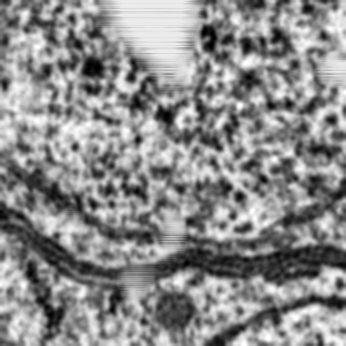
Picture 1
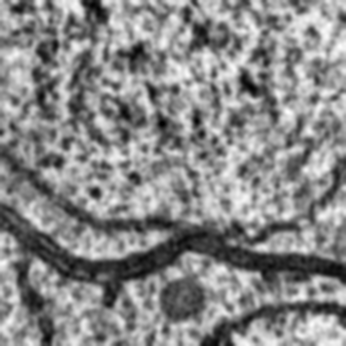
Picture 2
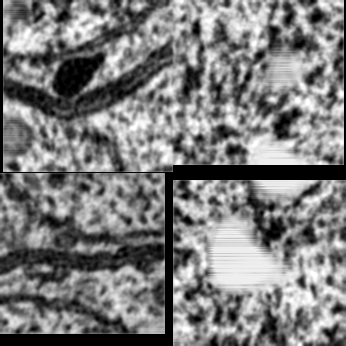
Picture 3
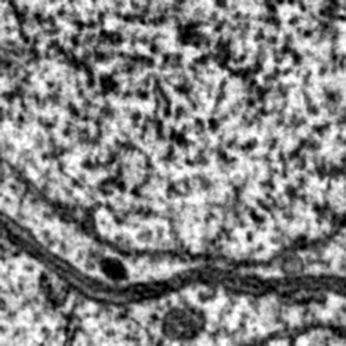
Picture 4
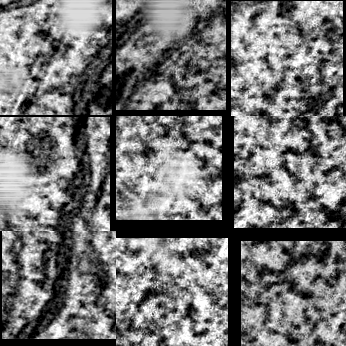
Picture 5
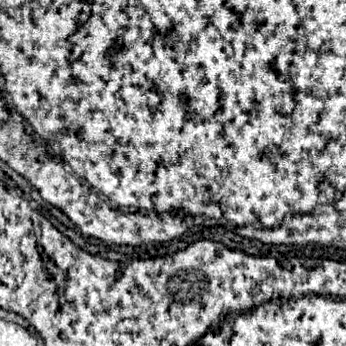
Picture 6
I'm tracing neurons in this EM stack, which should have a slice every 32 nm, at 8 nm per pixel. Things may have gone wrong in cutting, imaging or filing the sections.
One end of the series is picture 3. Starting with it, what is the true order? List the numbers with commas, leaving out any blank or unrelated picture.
3, 5, 4, 1, 6, 2

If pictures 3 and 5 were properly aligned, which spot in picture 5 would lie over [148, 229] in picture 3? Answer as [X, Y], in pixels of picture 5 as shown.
[104, 188]

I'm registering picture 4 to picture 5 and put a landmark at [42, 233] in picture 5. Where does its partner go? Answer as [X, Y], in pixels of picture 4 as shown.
[269, 312]

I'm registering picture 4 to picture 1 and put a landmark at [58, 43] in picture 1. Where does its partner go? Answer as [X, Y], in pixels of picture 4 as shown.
[77, 65]

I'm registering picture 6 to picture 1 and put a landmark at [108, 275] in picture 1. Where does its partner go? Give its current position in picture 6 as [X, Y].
[113, 250]

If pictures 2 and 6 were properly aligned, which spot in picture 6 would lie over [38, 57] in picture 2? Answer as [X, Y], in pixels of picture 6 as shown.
[72, 25]

